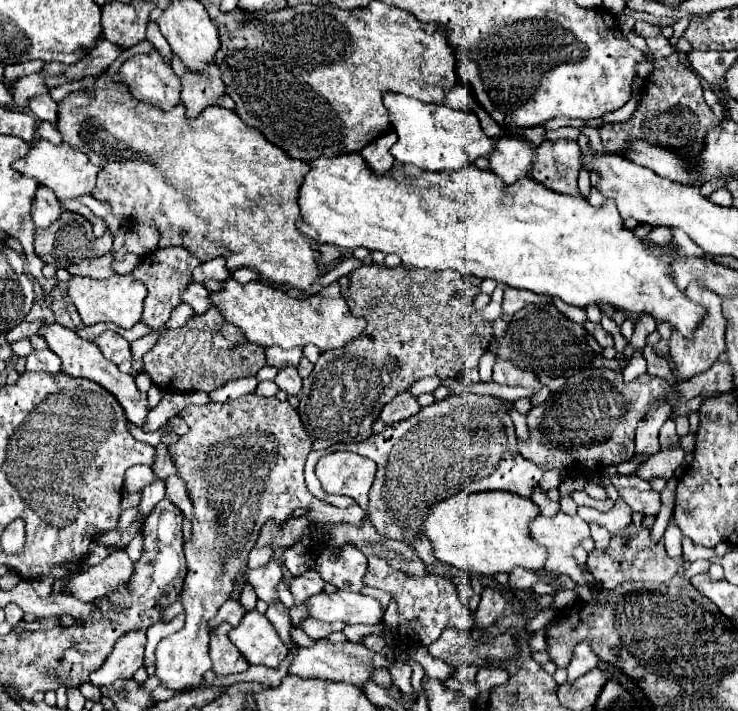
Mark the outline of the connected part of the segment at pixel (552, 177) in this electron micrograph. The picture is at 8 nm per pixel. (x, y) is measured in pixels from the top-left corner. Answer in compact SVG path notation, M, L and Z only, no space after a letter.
M576 140L542 142L536 146L536 156L530 176L560 194L578 194L580 146Z

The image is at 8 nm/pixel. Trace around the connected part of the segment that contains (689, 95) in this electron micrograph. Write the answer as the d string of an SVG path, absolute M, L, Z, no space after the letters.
M636 22L634 32L640 34L650 52L654 54L654 72L646 78L642 88L642 98L636 108L636 112L618 124L604 124L600 128L602 144L608 152L620 152L624 148L624 142L630 140L648 140L652 144L666 144L666 146L688 146L688 130L696 138L704 138L710 128L720 124L720 118L710 110L710 106L702 98L702 80L688 68L682 54L670 48L670 42L664 38L662 30L648 24L648 22Z

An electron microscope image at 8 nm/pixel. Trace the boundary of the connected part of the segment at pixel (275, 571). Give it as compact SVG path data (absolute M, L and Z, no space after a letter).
M274 558L266 568L248 572L248 582L256 590L258 598L266 604L278 602L278 582L282 578L282 564Z

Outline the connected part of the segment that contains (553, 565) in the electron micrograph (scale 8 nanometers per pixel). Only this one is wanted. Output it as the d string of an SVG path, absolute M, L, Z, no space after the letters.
M560 510L554 518L540 516L540 518L536 518L536 520L532 522L532 538L534 538L538 544L542 544L542 546L548 548L548 560L546 560L546 566L544 566L546 570L566 574L566 576L570 576L578 586L588 586L588 588L592 588L592 586L596 584L596 582L594 582L594 576L588 574L588 572L584 572L582 566L576 562L576 558L574 558L574 554L572 554L574 548L580 546L580 542L582 542L584 538L590 538L590 526L588 526L580 516L568 516L568 514L564 514L562 510Z

